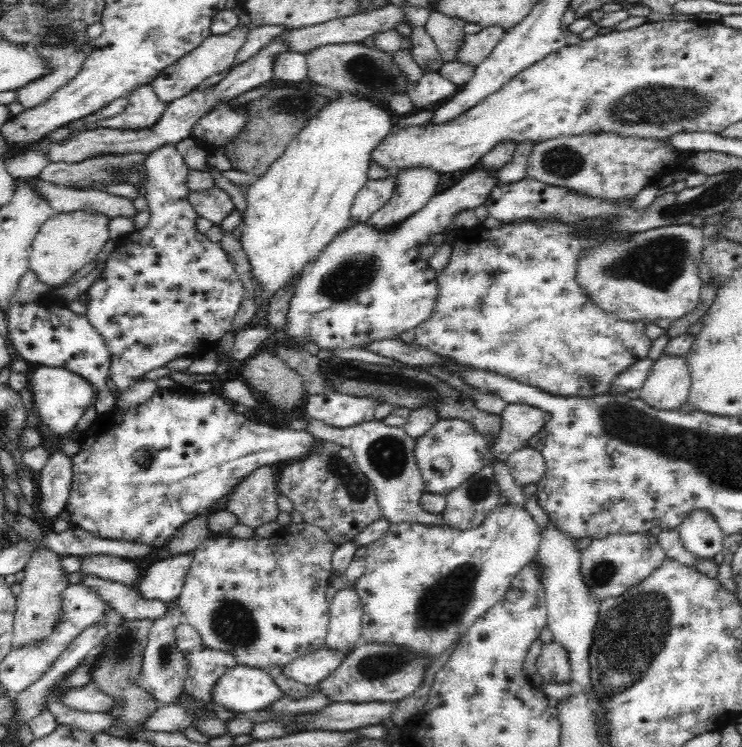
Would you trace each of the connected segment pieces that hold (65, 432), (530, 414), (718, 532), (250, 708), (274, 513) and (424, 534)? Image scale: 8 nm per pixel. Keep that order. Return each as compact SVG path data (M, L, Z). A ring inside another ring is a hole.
M40 365L28 376L28 380L33 381L33 400L40 411L40 417L59 439L68 436L78 425L84 412L94 405L96 392L93 386L67 368Z
M507 404L501 412L501 431L489 446L492 458L506 463L513 452L526 447L528 438L545 426L543 414L543 410L528 404Z
M694 510L678 528L679 538L688 552L700 559L720 559L724 531L716 519L702 510Z
M234 666L215 683L212 703L244 714L262 711L282 696L283 693L268 672Z
M271 464L246 474L225 496L225 509L236 515L240 523L253 529L276 521L281 512L278 501L283 497Z
M503 502L500 507L490 511L484 520L478 526L458 530L446 524L436 526L434 524L418 524L416 522L398 522L391 524L386 534L382 535L378 540L374 540L367 546L365 558L365 569L357 582L353 585L360 602L362 603L361 617L361 641L378 646L398 646L422 656L434 662L436 658L440 658L446 650L450 650L452 646L457 646L474 623L476 623L483 614L486 614L497 602L500 602L505 597L506 591L510 588L511 582L520 570L526 565L530 565L537 558L537 552L541 541L541 530L532 519L532 515L528 513L526 508L520 505Z

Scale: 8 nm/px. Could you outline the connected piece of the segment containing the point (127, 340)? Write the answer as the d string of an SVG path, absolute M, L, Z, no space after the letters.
M178 143L164 144L163 146L158 147L157 150L154 150L146 158L145 170L147 172L147 179L144 191L147 208L150 211L150 221L143 228L131 231L128 235L124 236L119 241L116 241L114 252L112 252L105 261L106 272L104 272L104 276L102 276L98 282L94 282L86 292L86 297L88 298L86 315L89 318L90 324L92 324L92 326L102 335L113 358L111 360L109 374L114 384L114 391L111 391L114 396L121 395L136 381L142 379L146 372L150 372L150 370L154 370L154 368L164 367L170 360L174 360L176 356L194 356L196 358L215 349L216 342L233 327L235 314L238 312L240 303L245 297L246 288L243 286L242 280L238 277L233 263L230 262L228 254L225 253L221 244L219 242L212 242L205 234L200 234L195 227L199 215L194 211L194 207L192 207L192 204L188 201L189 192L185 186L190 168L186 165L184 157L178 153Z

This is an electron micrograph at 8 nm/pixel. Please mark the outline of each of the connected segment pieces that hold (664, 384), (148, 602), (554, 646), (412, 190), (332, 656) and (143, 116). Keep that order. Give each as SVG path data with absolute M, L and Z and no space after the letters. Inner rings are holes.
M661 355L653 364L638 396L658 410L678 410L686 405L690 390L690 369L684 357Z
M85 575L81 584L93 588L104 602L109 602L122 615L124 621L154 622L166 614L162 600L148 599L124 584L90 575Z
M557 642L543 644L535 666L537 672L542 675L544 683L561 684L571 681L566 650Z
M407 167L394 178L395 188L390 201L367 221L378 230L404 222L419 212L437 193L441 174L426 167Z
M325 647L310 656L296 658L282 668L282 675L290 678L290 681L298 682L306 686L316 686L326 675L338 668L339 663L347 654L329 652Z
M151 83L136 86L129 92L129 101L124 112L109 119L99 120L97 126L122 130L150 128L164 112L166 105L166 102L158 98Z

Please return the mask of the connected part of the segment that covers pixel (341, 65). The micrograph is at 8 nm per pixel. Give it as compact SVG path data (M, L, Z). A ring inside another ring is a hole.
M346 43L319 46L305 55L310 80L319 86L338 90L342 95L358 95L388 108L392 96L406 94L408 90L406 74L400 70L391 52L363 43Z

